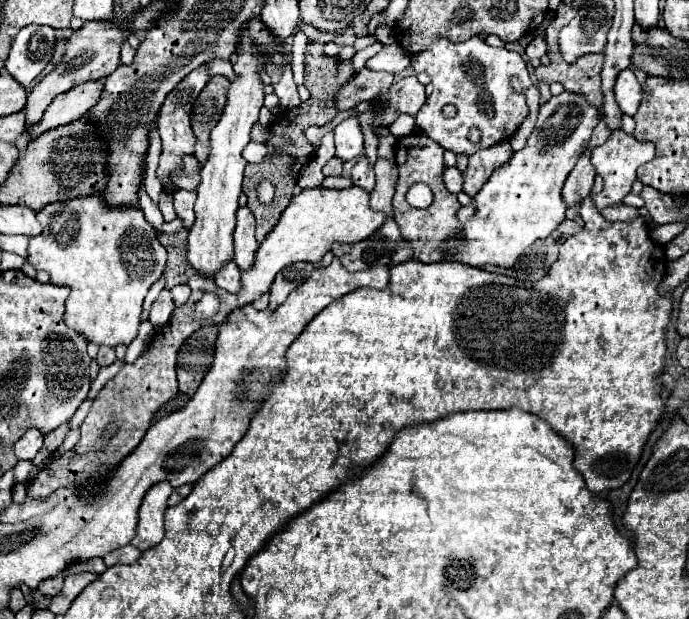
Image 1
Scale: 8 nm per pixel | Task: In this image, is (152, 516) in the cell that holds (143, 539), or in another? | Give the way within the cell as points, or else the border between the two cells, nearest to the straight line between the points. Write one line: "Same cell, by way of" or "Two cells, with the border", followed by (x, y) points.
Same cell, by way of (147, 535)

